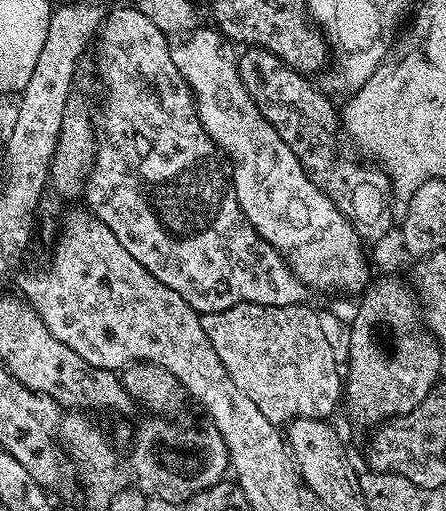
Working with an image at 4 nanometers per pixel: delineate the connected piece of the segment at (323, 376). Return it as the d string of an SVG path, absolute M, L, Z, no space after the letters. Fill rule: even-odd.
M242 302L203 318L205 336L209 336L213 352L225 364L225 372L233 376L233 384L257 404L265 420L276 424L294 418L330 419L345 390L341 364L333 356L325 332L321 332L319 314L309 307Z

